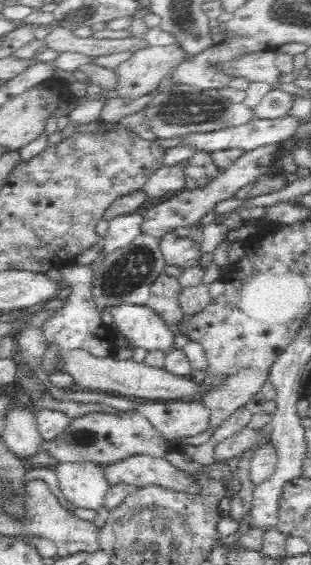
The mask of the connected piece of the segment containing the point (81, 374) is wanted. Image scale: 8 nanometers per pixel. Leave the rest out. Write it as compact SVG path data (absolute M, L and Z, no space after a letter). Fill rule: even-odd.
M73 350L59 354L61 363L59 371L73 376L75 383L91 391L116 396L127 396L138 401L173 401L179 398L193 398L203 396L205 387L197 382L191 382L183 376L174 376L164 369L154 368L150 365L137 363L133 360L119 361L114 357L98 358L83 350Z

